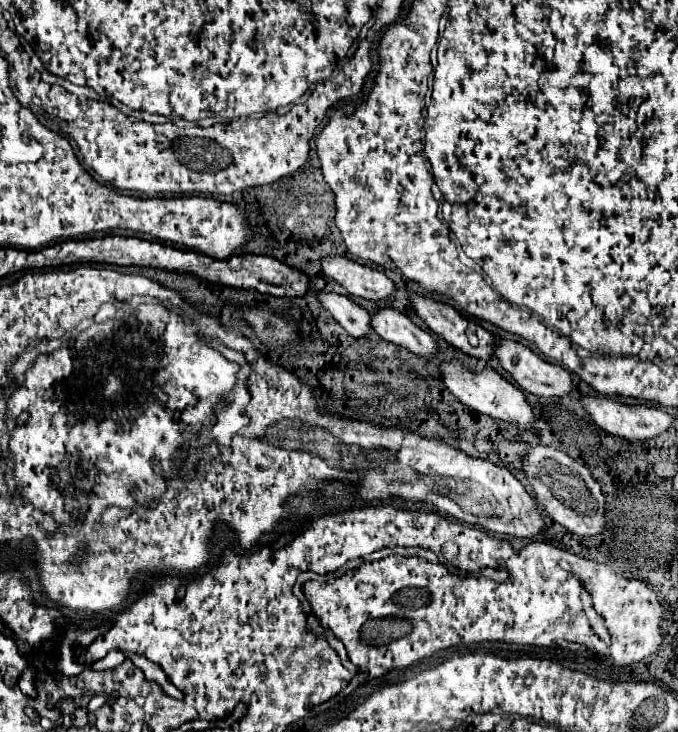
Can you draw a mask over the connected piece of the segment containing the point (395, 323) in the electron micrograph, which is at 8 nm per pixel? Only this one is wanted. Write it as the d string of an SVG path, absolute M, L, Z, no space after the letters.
M379 308L371 314L371 326L381 338L405 346L407 350L425 358L431 358L431 354L437 348L435 338L421 330L417 324L413 324L411 318L401 314L399 310Z

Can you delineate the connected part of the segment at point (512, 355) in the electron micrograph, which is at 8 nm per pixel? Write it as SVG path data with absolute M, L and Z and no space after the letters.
M495 338L495 358L513 380L531 394L565 396L571 390L571 376L565 368L539 358L517 340Z

